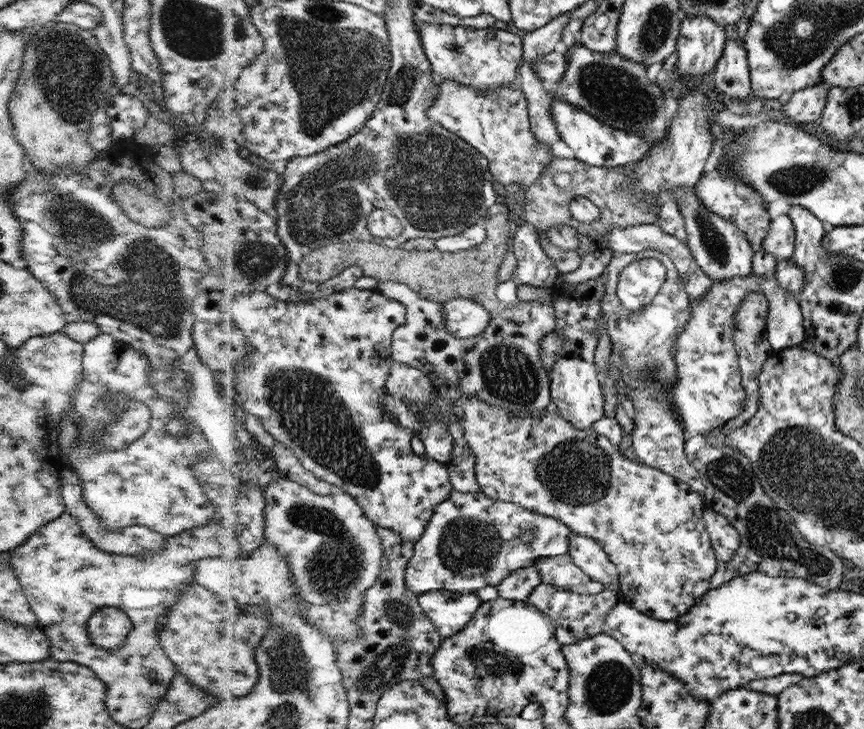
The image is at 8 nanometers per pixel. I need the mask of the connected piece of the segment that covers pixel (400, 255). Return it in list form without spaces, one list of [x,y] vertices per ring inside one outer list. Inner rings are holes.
[[[500,212],[488,215],[483,227],[486,238],[470,250],[444,252],[438,248],[431,251],[411,251],[404,246],[392,248],[381,242],[352,241],[352,250],[348,250],[348,260],[352,266],[360,266],[364,276],[379,278],[382,281],[396,281],[407,284],[426,298],[438,303],[450,299],[468,298],[480,304],[488,311],[497,308],[500,301],[496,297],[498,268],[510,246],[510,213]]]

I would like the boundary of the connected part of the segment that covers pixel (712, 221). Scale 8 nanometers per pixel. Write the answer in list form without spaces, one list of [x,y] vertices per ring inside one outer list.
[[[673,188],[670,195],[675,198],[684,217],[687,232],[685,242],[697,265],[709,276],[710,280],[721,281],[752,275],[754,249],[746,234],[736,224],[706,208],[694,188]]]

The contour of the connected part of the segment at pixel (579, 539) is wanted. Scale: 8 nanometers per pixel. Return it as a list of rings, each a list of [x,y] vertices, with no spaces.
[[[580,533],[569,534],[570,544],[567,554],[592,580],[601,582],[609,591],[616,593],[619,588],[619,569],[611,561],[607,551],[599,541]]]

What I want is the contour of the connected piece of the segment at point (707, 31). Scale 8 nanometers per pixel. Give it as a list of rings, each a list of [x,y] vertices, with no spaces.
[[[691,16],[683,18],[683,30],[679,32],[676,43],[676,52],[673,61],[678,63],[678,72],[681,79],[683,76],[698,76],[701,80],[702,74],[708,74],[715,69],[716,63],[723,55],[724,45],[727,43],[726,30],[724,26],[714,22],[706,16]]]

